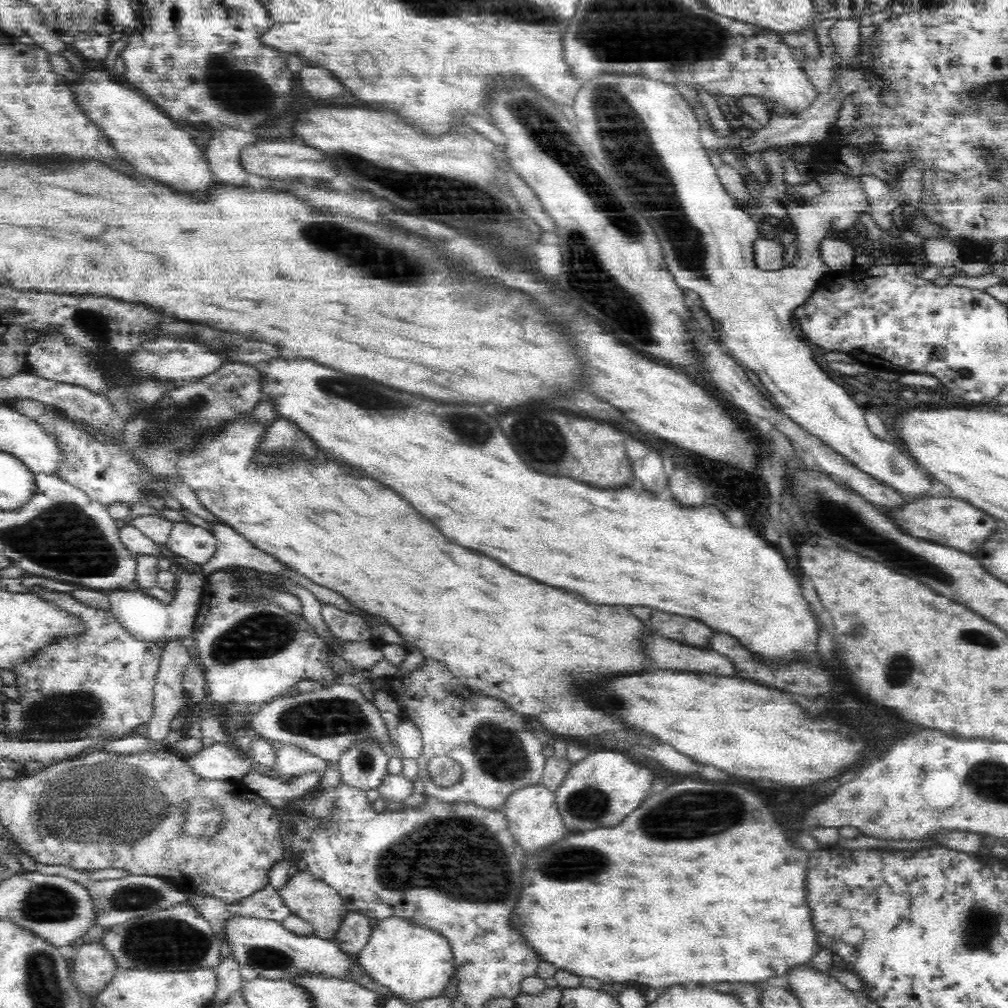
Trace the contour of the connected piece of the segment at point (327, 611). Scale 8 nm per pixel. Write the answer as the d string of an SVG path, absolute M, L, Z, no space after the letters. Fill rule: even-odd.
M333 605L321 606L322 619L330 634L348 642L370 639L369 626L361 616L341 611Z

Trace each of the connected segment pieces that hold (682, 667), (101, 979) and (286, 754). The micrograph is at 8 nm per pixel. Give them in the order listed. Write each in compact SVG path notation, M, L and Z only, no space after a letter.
M656 638L648 642L648 654L660 670L700 675L715 674L717 677L737 676L737 668L732 660L708 647L697 649Z
M84 943L78 946L74 962L71 980L77 991L92 997L92 1001L108 987L117 969L110 955L96 943Z
M278 744L276 751L278 764L274 772L280 776L293 778L303 774L316 774L318 778L322 778L324 772L328 770L327 760L296 747Z

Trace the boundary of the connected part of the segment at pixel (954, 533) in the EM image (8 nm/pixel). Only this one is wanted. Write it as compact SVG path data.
M936 496L914 497L912 500L904 500L898 506L884 506L883 504L871 504L872 507L883 516L888 517L896 529L916 539L941 544L945 548L958 548L962 552L972 552L976 546L982 544L984 538L988 538L992 532L1000 528L998 521L984 514L979 508L966 504L960 500L948 498L936 498Z

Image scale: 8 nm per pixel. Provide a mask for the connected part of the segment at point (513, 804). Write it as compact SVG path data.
M539 782L510 792L501 811L506 817L511 835L525 852L534 852L546 844L552 844L564 838L569 833L558 813L554 791Z

